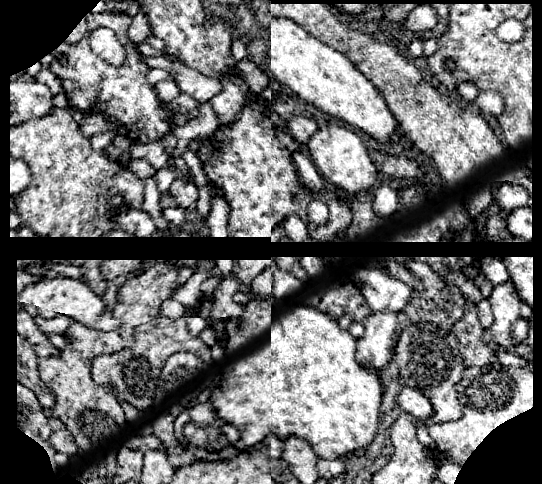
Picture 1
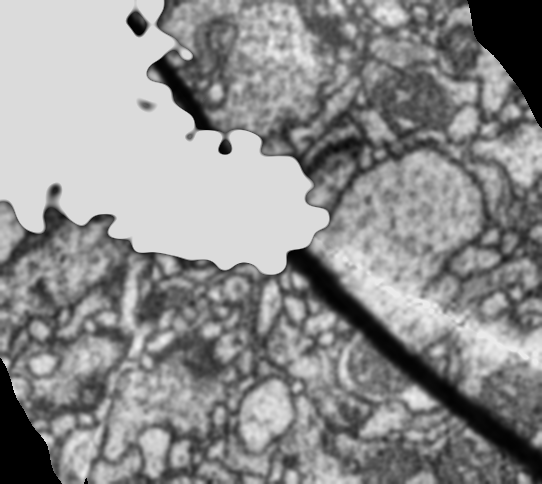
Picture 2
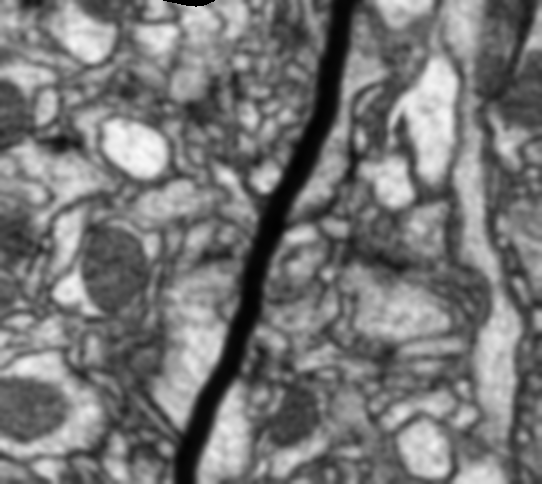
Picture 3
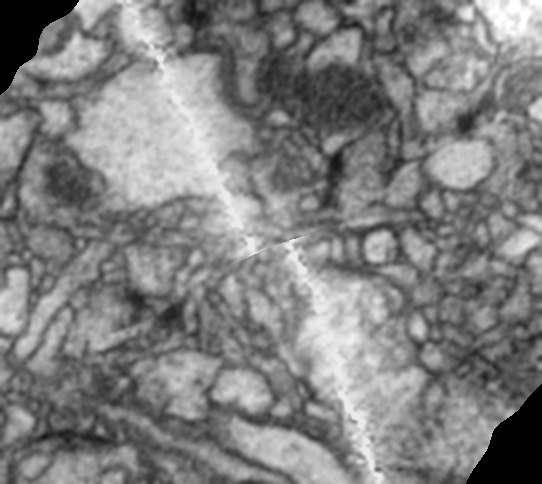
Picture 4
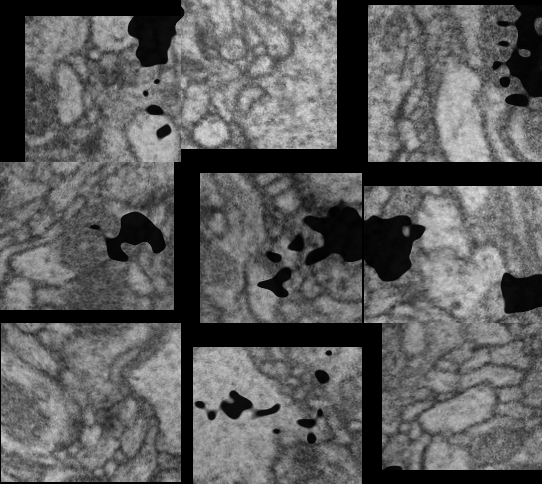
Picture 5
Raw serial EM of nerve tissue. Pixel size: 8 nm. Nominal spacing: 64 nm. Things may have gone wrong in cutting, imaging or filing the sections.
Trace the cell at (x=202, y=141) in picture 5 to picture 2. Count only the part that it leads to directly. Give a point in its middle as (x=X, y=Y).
(x=236, y=287)

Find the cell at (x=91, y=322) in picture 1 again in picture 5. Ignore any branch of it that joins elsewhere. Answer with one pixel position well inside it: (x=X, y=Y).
(x=159, y=144)

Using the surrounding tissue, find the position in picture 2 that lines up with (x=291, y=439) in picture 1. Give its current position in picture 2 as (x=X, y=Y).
(x=447, y=263)

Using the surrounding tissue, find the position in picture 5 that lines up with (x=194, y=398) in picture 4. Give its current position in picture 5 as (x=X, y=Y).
(x=480, y=265)

